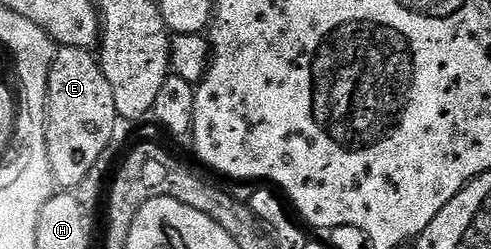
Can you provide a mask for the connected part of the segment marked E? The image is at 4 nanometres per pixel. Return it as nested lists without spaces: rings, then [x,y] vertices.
[[[57,48],[54,64],[46,80],[45,90],[48,92],[50,112],[48,113],[48,161],[52,164],[52,173],[57,186],[62,189],[78,189],[82,182],[94,171],[94,166],[102,159],[102,154],[110,147],[114,139],[114,130],[120,126],[116,97],[112,97],[112,85],[108,85],[108,77],[104,77],[102,64],[93,50],[84,48]]]

